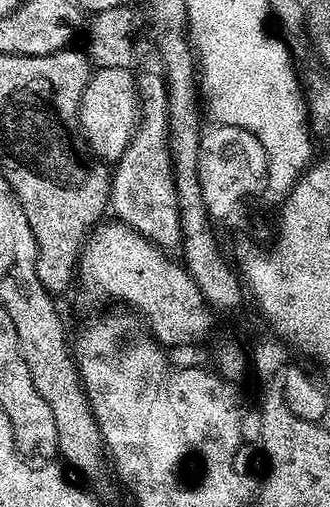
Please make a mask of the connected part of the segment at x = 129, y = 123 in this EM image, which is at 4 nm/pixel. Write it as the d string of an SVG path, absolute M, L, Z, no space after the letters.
M123 67L94 68L89 74L89 82L81 96L81 105L77 108L77 117L81 121L81 132L92 153L106 163L116 163L123 155L127 143L133 137L133 132L137 130L139 102L134 74Z

